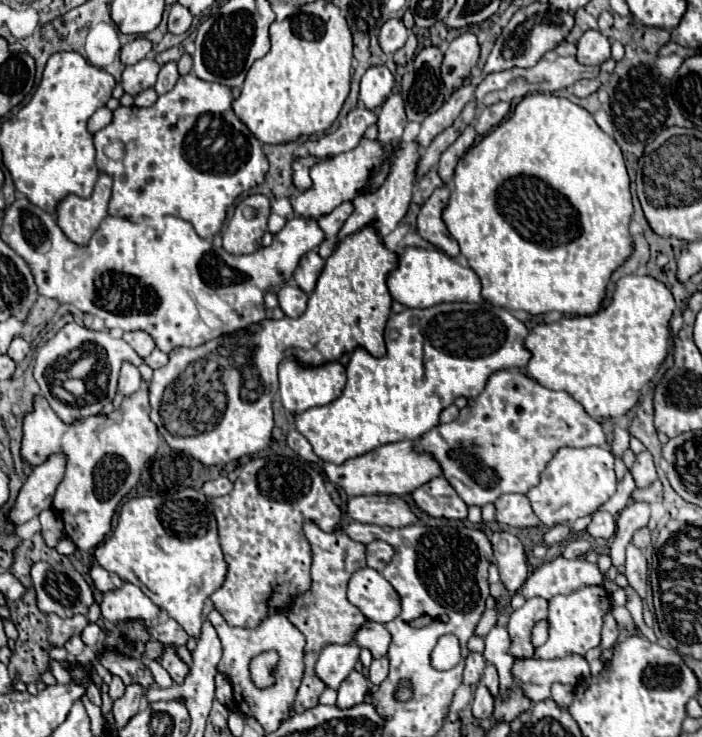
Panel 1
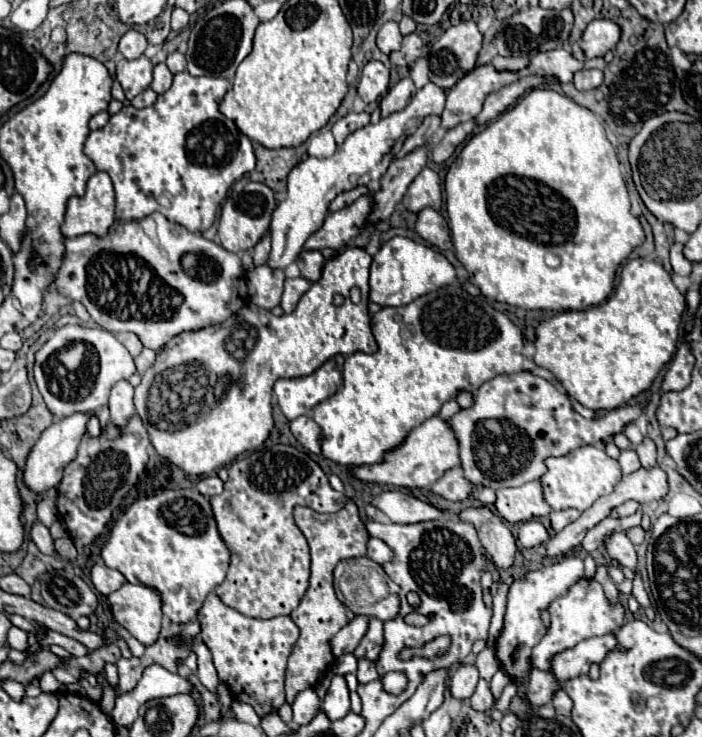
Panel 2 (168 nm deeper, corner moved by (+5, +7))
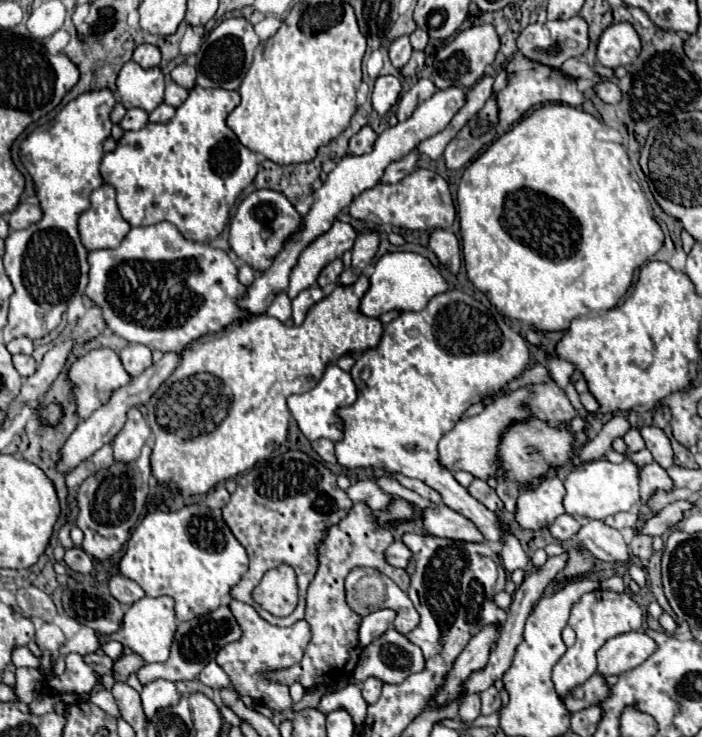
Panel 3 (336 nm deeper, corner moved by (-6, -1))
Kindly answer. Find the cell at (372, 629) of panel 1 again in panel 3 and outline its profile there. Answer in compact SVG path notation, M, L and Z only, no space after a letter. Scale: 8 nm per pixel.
M390 627L384 635L362 649L350 683L362 683L366 677L380 677L384 683L400 683L408 675L424 669L422 651L402 633Z

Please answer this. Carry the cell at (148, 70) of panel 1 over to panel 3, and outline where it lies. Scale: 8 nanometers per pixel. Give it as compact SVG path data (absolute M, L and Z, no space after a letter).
M128 61L118 73L116 87L126 109L140 107L150 113L164 99L164 73L160 67L144 69L138 63Z

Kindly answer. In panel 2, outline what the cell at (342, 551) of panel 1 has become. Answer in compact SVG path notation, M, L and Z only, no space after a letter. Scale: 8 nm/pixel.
M347 501L341 511L329 513L329 515L317 513L317 511L307 509L307 507L297 507L295 509L295 523L311 547L311 575L309 575L307 593L303 595L299 607L291 613L291 619L301 629L301 635L293 647L293 653L289 655L287 673L285 673L285 693L287 693L289 705L293 705L295 695L299 691L315 687L335 661L335 657L331 653L331 639L355 615L335 597L333 569L343 559L365 555L367 541L369 541L369 533L365 531L365 523L359 515L355 501Z

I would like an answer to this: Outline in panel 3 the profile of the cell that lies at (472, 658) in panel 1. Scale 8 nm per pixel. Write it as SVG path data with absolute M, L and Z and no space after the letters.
M478 693L462 695L458 713L460 713L462 721L474 721L480 715L480 695Z

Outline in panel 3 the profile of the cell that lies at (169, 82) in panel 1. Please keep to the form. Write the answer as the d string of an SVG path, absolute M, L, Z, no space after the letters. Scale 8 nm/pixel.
M172 79L166 83L166 95L164 95L164 103L172 105L172 107L180 107L180 103L184 103L184 99L188 97L188 91L180 85L176 85Z

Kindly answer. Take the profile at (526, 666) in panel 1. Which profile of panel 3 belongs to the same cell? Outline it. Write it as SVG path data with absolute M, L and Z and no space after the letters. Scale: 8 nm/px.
M624 633L608 639L596 653L598 659L598 675L612 677L622 675L638 665L642 665L652 651L656 649L656 643L648 639L644 633Z

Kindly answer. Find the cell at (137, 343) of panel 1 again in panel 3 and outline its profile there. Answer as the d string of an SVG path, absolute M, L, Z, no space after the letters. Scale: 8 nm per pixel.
M130 343L128 347L124 347L120 351L120 357L122 357L126 371L132 377L140 375L144 369L148 369L152 365L152 351L144 345L138 345L138 343Z

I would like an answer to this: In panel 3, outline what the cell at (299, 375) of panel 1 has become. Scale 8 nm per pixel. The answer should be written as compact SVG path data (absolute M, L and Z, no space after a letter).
M330 365L324 373L324 377L320 379L320 383L308 391L308 393L302 393L302 395L290 395L288 397L288 409L290 413L294 415L300 431L310 439L332 439L332 441L338 441L342 437L342 423L340 419L336 417L336 409L338 407L346 407L346 405L352 405L356 401L356 385L350 377L350 373L342 371L338 365Z

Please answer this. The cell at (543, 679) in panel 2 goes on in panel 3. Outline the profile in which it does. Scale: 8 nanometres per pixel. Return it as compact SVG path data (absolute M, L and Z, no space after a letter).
M592 675L586 683L574 687L568 693L568 711L576 713L590 705L598 705L606 695L608 695L608 687L604 683L604 677Z

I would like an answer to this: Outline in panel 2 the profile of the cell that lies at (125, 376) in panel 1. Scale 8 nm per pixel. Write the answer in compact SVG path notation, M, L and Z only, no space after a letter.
M119 381L111 389L109 411L111 411L111 423L117 429L123 429L127 425L127 421L135 415L135 407L133 407L133 387L131 387L129 381Z

